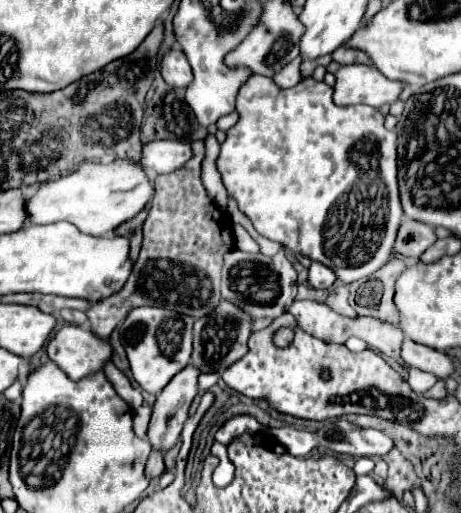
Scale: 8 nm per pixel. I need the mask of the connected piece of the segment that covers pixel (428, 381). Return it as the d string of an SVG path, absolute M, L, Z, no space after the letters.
M409 369L409 385L413 391L417 393L423 393L427 391L429 387L433 387L437 381L437 377L433 377L433 373L425 373L425 371L419 371L419 369Z

